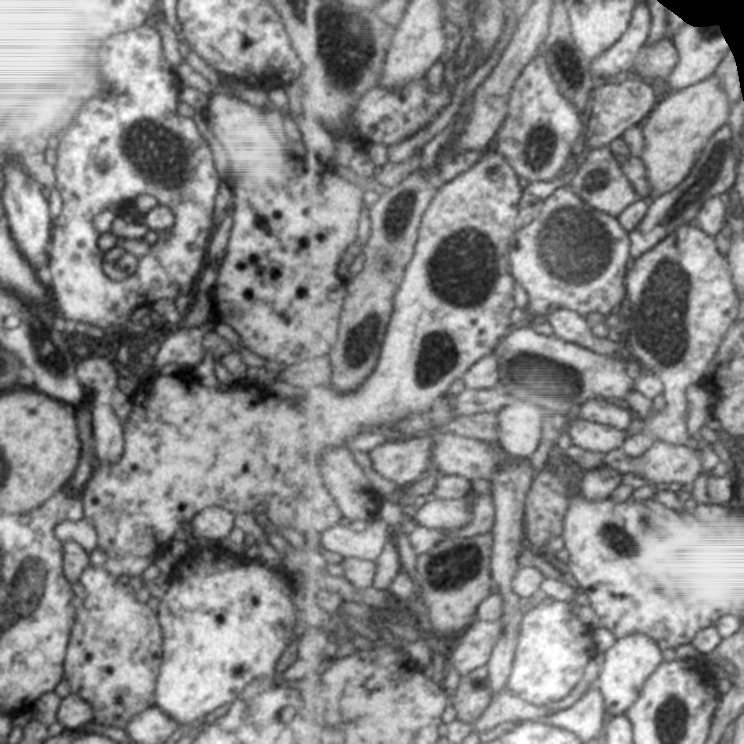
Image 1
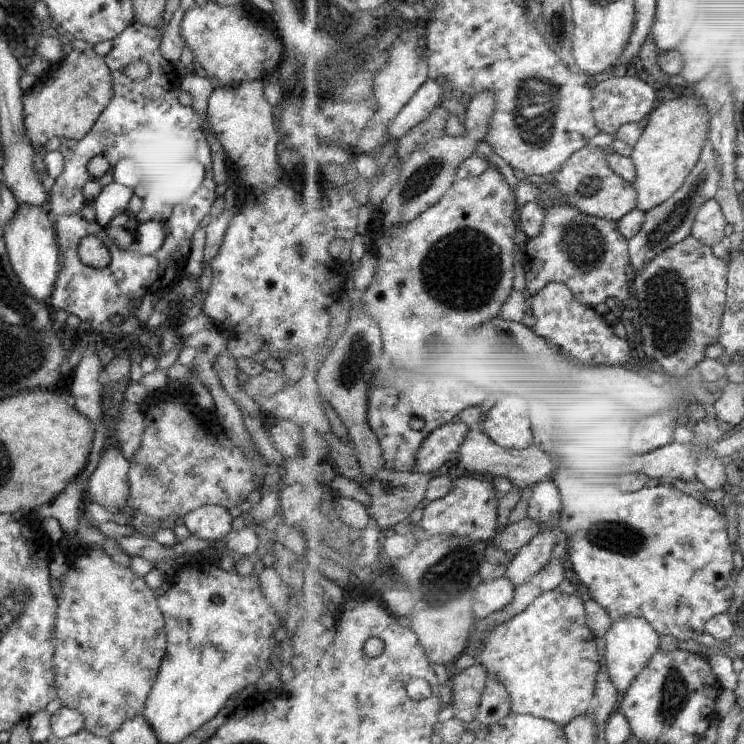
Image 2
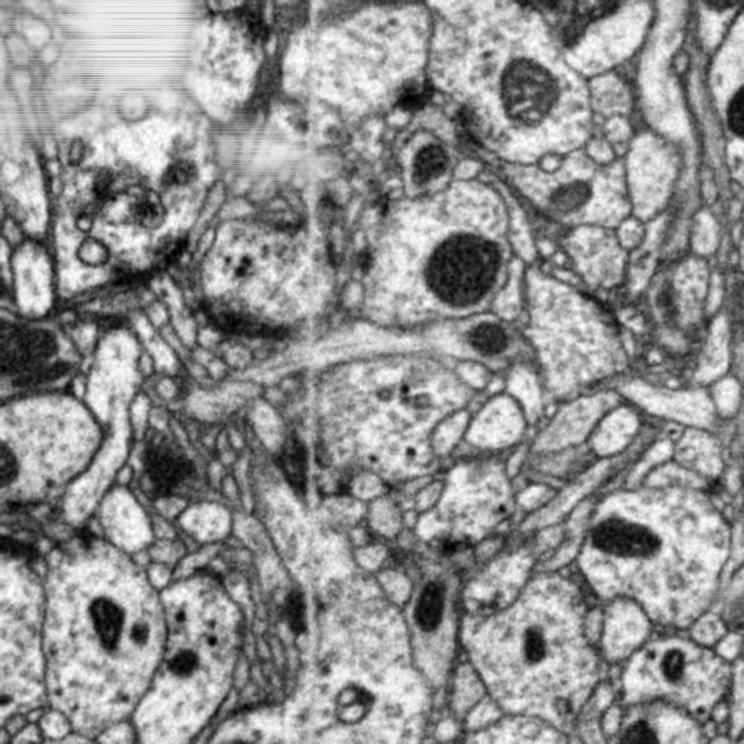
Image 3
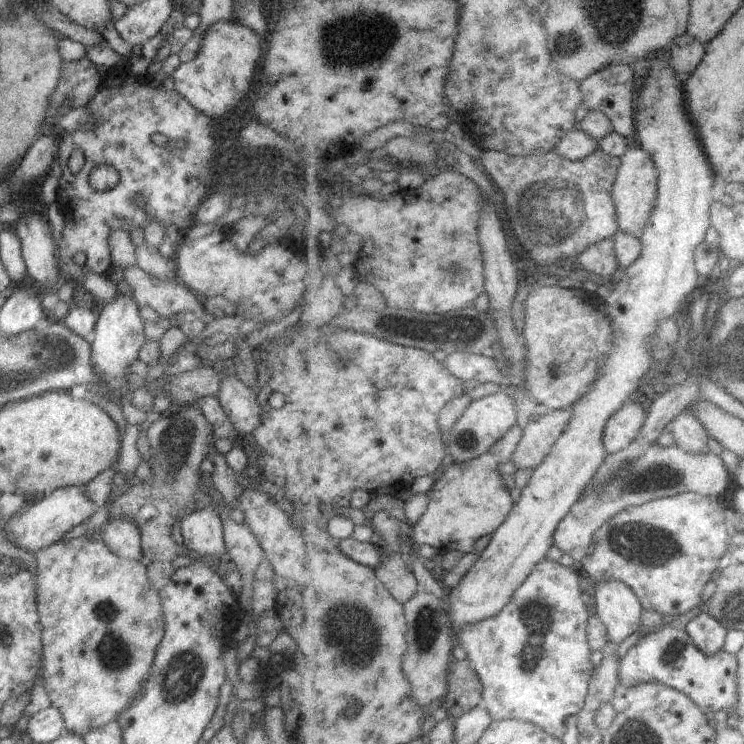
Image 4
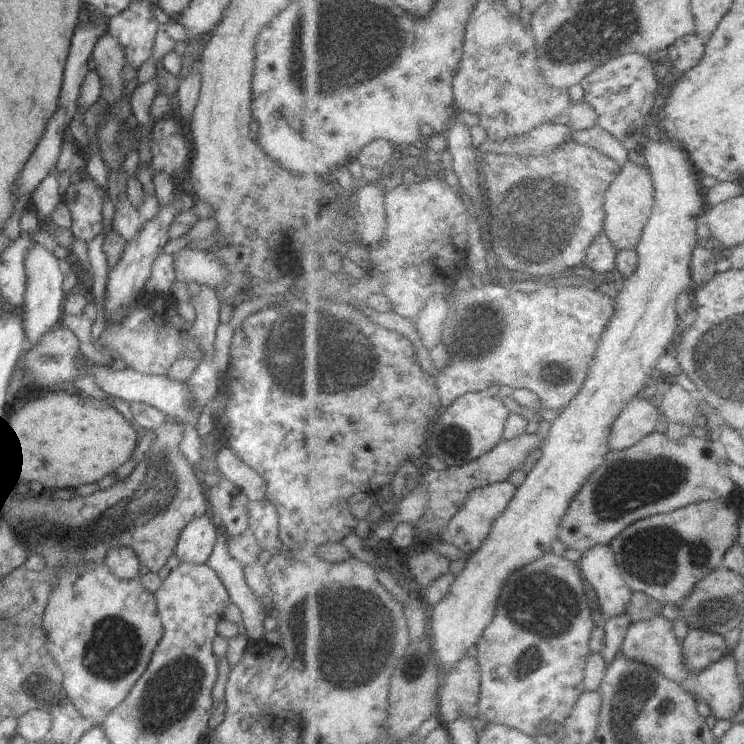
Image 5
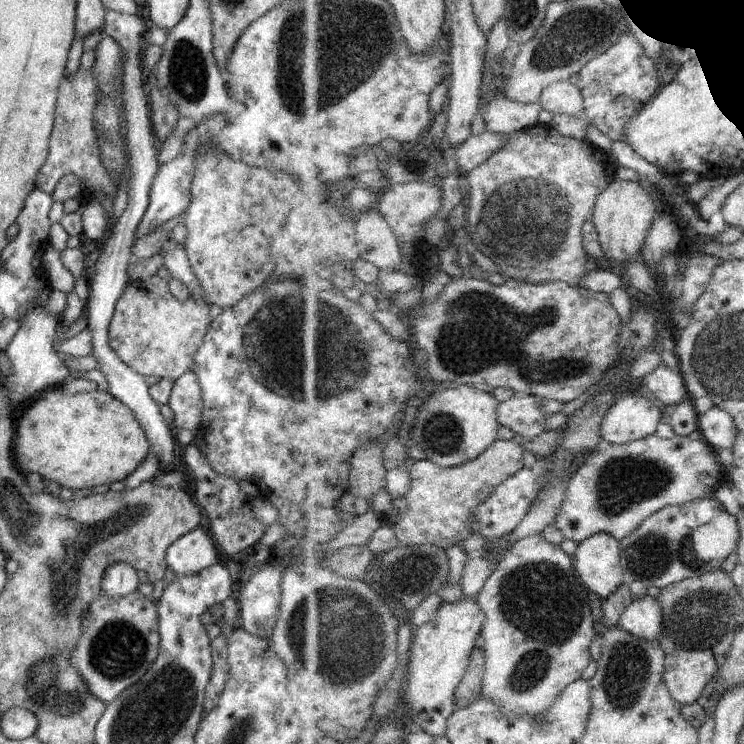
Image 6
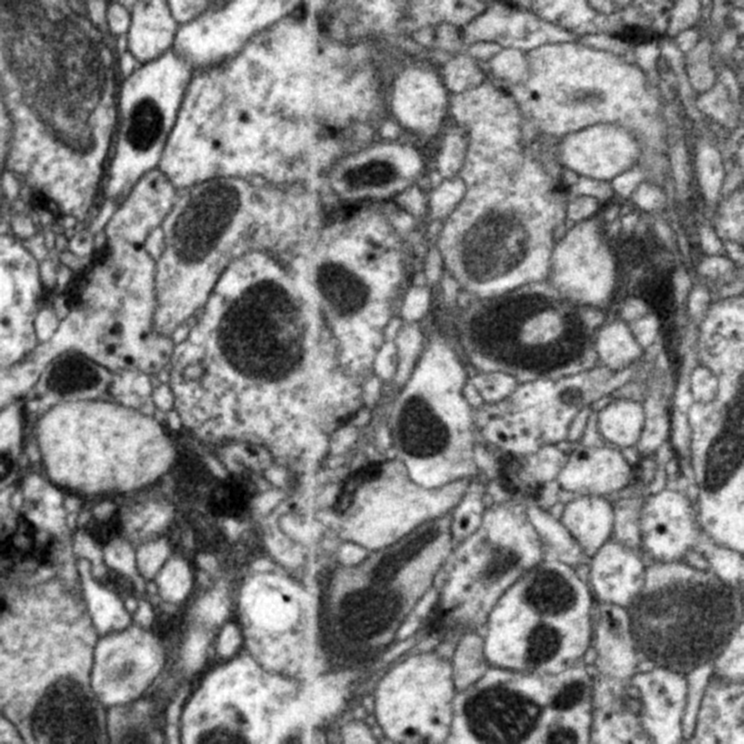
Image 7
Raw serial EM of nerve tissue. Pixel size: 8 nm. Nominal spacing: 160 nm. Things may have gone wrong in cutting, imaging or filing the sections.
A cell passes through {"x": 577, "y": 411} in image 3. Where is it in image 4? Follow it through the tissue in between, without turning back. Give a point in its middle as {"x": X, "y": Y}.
{"x": 539, "y": 438}

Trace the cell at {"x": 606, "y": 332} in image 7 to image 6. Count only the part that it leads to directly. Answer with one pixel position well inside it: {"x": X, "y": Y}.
{"x": 668, "y": 388}

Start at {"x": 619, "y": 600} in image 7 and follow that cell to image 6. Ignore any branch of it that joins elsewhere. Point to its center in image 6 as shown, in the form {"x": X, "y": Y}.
{"x": 644, "y": 619}

